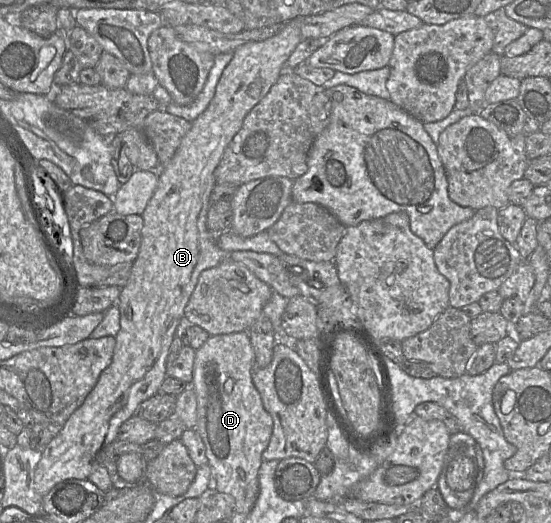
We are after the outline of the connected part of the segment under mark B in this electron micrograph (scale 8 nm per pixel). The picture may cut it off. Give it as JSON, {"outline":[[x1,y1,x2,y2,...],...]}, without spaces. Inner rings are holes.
{"outline":[[297,17,285,23,274,36,263,41,246,43,233,52,230,63,224,69,216,86,215,94,206,110,192,123,188,133,170,162,158,171,158,185,142,213,143,228,138,255,132,264,127,284,121,288,118,299,120,330,110,365,100,377,83,404,66,421,62,430,43,450,42,458,34,473,35,490,41,496,47,495,58,483,69,479,88,479,101,451,117,440,121,425,134,416,141,403,160,392,166,378,166,360,178,325,186,322,184,309,195,288,202,271,213,268,224,261,241,263,260,280,283,297,290,299,300,295,299,289,291,282,291,272,282,261,269,253,254,251,222,250,207,227,207,213,210,195,216,185,214,172,219,165,226,147,240,130,245,116,268,93,296,46,303,40,300,21]]}

